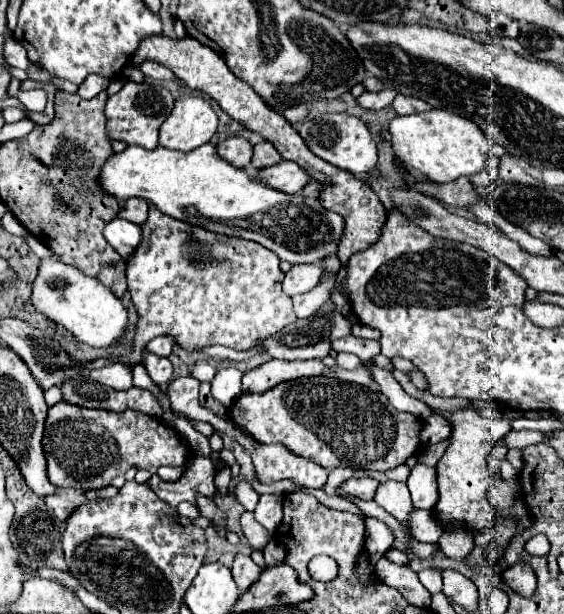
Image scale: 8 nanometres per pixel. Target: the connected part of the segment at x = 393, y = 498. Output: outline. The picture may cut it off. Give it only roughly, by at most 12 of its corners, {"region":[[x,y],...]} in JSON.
{"region":[[398,481],[380,483],[374,501],[408,529],[410,491]]}

